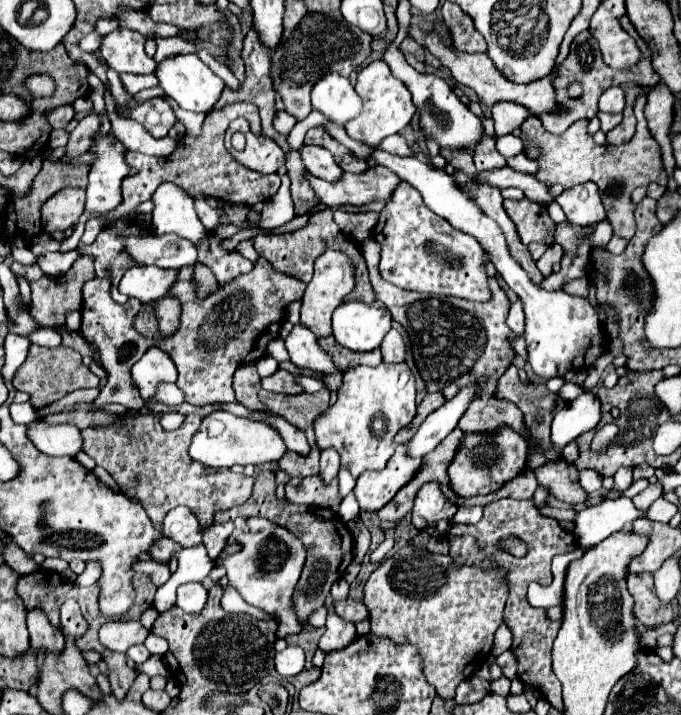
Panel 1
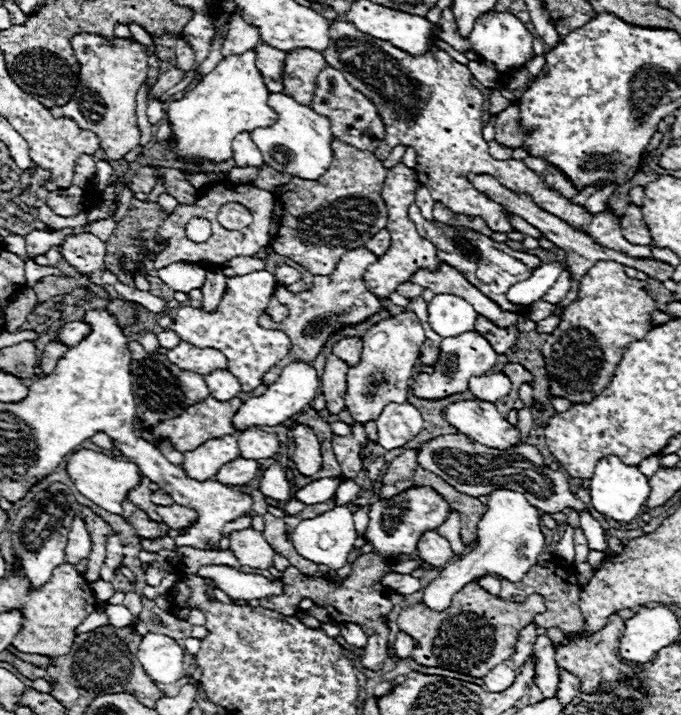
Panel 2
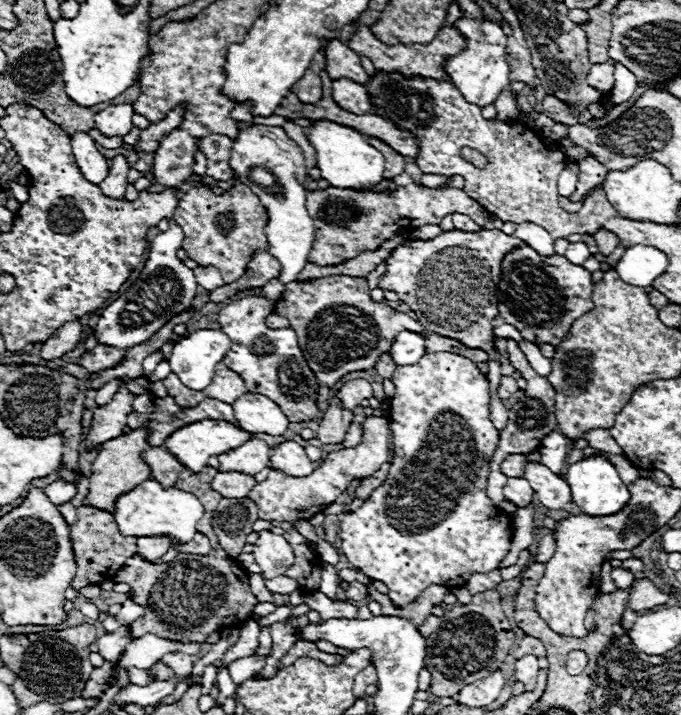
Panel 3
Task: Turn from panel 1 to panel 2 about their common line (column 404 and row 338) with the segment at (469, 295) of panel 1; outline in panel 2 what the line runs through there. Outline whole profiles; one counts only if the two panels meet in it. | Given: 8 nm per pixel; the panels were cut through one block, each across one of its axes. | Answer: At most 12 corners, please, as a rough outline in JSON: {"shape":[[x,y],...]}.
{"shape":[[226,278],[216,310],[180,306],[172,328],[216,348],[244,392],[288,356],[290,338],[264,329],[276,280]]}

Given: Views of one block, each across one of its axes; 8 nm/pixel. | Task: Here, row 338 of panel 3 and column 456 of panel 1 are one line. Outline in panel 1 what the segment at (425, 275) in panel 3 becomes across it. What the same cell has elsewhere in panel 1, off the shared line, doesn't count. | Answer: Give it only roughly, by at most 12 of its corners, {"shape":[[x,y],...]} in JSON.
{"shape":[[516,432],[464,436],[448,468],[462,498],[496,492],[526,468]]}

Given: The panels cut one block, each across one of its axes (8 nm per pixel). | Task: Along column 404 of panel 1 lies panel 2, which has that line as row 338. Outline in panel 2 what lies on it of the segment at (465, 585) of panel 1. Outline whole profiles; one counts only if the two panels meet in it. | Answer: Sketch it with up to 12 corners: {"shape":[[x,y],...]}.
{"shape":[[618,262],[582,278],[542,356],[550,396],[592,402],[656,302]]}

